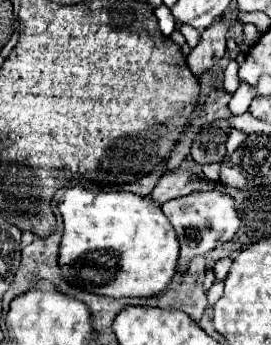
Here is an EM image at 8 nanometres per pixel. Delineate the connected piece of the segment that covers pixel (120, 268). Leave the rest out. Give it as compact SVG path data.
M71 186L57 202L59 214L63 218L63 238L59 244L57 264L61 268L61 278L85 292L121 298L137 296L149 298L167 288L173 274L177 272L179 242L173 226L161 212L159 204L153 204L149 196L141 198L131 192L91 192L83 186Z

